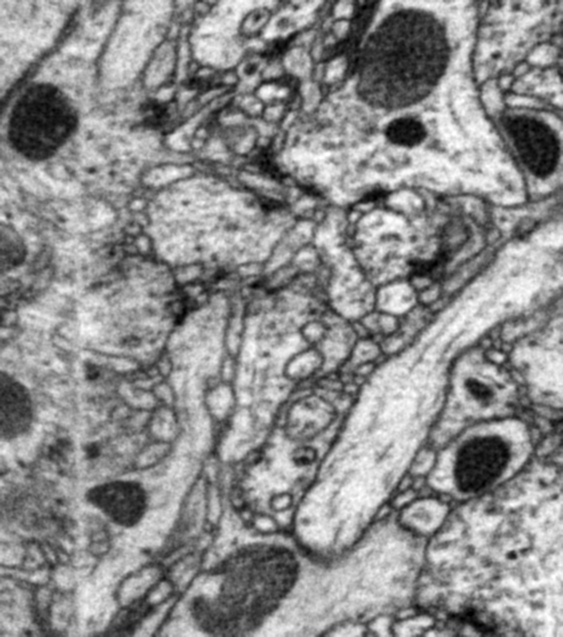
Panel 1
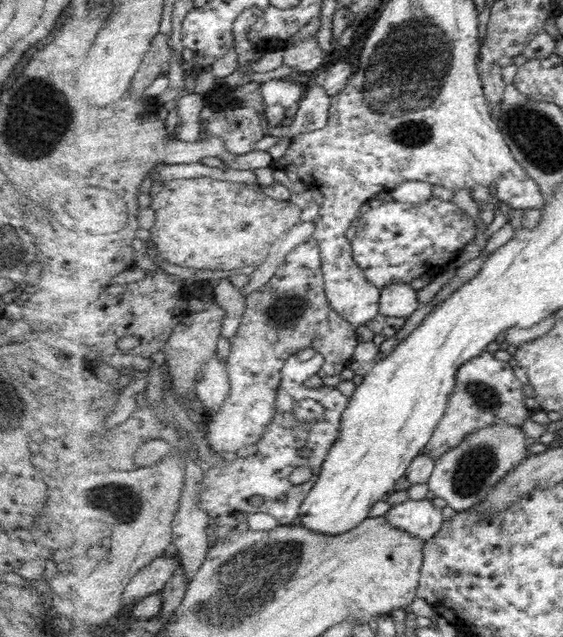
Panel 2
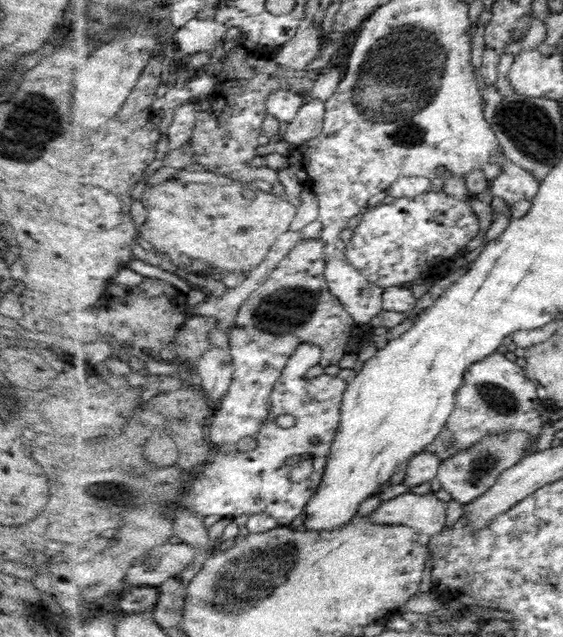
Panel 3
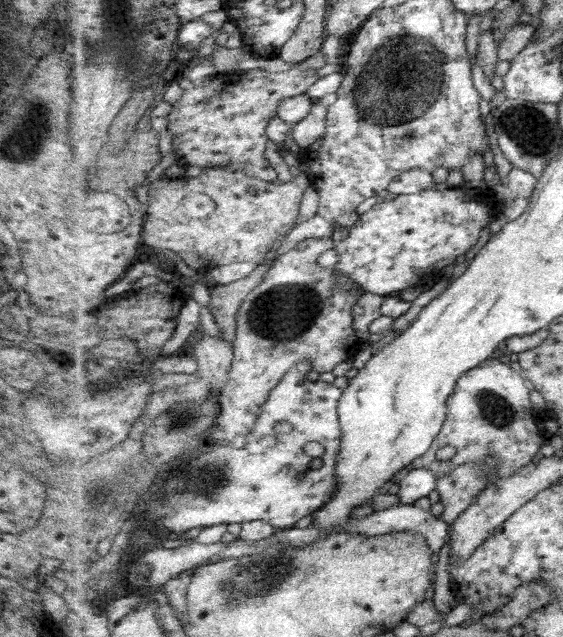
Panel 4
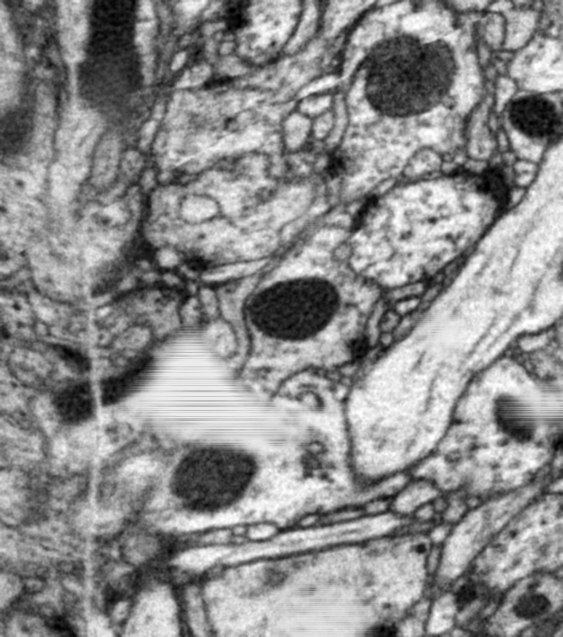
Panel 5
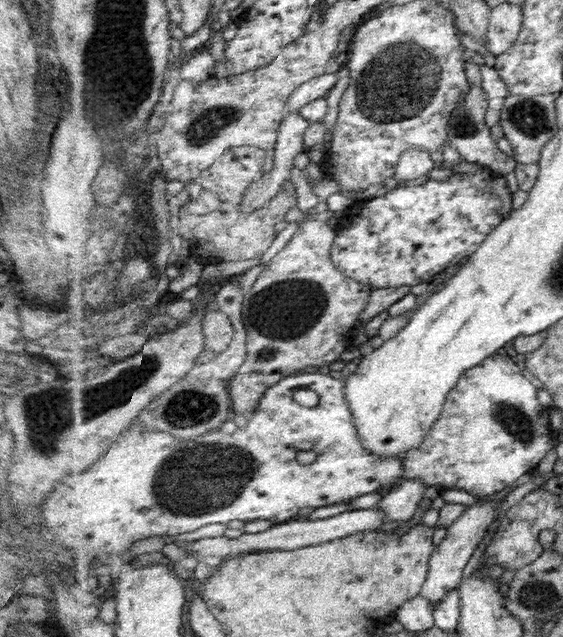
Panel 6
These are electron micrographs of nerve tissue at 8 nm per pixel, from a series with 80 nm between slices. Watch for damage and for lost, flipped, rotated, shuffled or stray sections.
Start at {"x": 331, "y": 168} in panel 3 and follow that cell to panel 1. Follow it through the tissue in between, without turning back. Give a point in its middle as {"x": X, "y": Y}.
{"x": 412, "y": 114}

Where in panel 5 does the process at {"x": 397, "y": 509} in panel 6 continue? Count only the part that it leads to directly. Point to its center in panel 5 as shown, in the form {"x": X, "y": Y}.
{"x": 420, "y": 492}

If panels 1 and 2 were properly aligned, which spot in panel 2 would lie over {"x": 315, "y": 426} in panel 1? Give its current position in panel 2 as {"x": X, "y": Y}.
{"x": 314, "y": 426}

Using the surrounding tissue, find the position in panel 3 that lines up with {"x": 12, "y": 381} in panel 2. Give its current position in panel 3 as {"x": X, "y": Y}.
{"x": 16, "y": 382}

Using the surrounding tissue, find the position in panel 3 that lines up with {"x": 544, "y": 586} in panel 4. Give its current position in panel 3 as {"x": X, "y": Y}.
{"x": 548, "y": 572}

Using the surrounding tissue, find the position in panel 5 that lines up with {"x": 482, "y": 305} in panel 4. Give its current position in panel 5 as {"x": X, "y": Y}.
{"x": 487, "y": 298}

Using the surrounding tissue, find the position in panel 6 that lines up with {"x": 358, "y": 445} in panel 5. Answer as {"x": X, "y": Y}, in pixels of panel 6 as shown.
{"x": 357, "y": 436}

